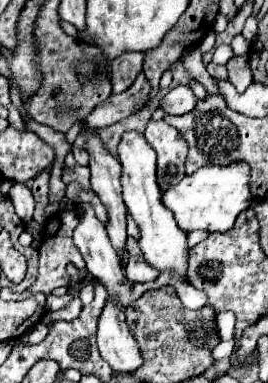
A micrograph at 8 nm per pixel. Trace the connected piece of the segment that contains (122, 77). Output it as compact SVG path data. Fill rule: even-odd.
M125 51L111 61L113 95L123 93L133 83L133 79L141 71L141 65L143 65L143 53L137 53L137 51L133 51L133 53Z

